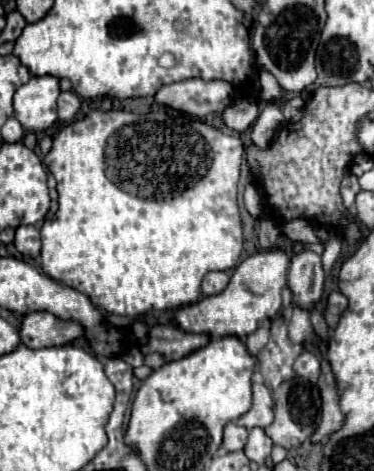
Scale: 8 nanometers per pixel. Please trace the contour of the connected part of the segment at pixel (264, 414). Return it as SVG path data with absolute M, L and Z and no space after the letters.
M253 383L253 405L251 409L237 419L237 425L247 429L267 427L273 423L273 397L263 383Z

